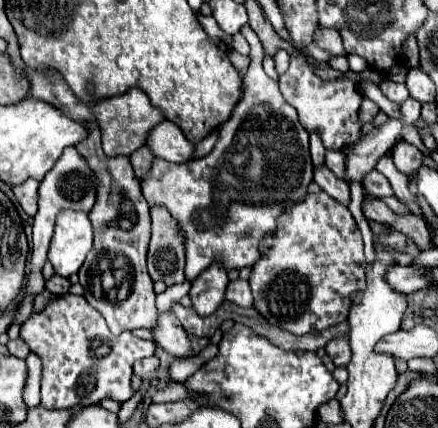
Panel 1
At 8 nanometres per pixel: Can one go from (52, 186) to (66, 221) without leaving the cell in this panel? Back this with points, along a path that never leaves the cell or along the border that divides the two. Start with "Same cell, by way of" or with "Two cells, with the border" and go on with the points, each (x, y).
Two cells, with the border (48, 260), (47, 254), (49, 251), (49, 244), (54, 234), (54, 227), (59, 212), (62, 212), (66, 209), (71, 209), (88, 213)

